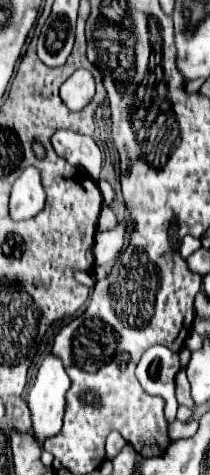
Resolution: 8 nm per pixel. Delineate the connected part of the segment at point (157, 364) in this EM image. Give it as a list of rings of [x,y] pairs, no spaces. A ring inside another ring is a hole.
[[[154,345],[150,347],[138,367],[136,367],[136,377],[144,391],[148,395],[160,395],[166,399],[164,408],[165,417],[169,423],[176,419],[178,403],[174,397],[174,377],[180,369],[180,357],[178,353],[170,351],[164,345]]]

